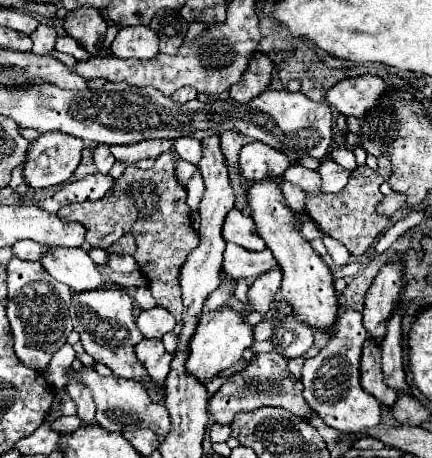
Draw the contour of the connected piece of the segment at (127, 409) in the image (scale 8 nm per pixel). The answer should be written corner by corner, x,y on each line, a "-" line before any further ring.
81,367
79,371
69,371
69,377
79,377
83,379
83,385
87,385
93,391
93,399
97,405
97,413
95,413
95,423
101,425
107,431
133,431
133,429
151,429
155,431
161,439
169,433
169,413
165,409
165,405
155,405
145,387
137,381
129,381
129,379
121,379
121,377
101,377
95,369
91,367

